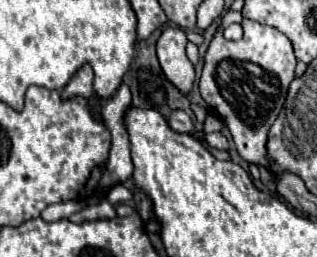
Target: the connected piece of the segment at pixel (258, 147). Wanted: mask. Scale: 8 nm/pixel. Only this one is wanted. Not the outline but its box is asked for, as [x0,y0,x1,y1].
[199,18,297,168]

